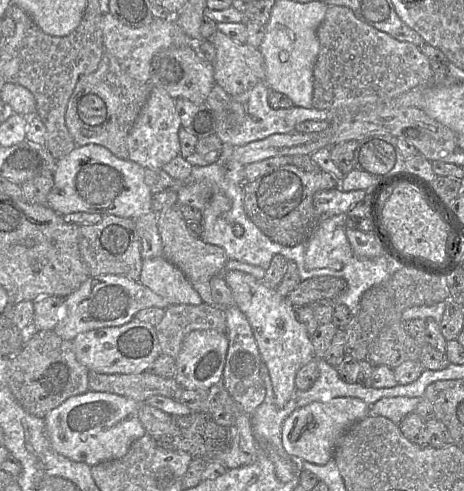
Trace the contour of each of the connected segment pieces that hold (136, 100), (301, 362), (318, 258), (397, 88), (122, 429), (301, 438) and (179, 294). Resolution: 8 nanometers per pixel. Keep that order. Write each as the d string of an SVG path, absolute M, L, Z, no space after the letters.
M104 52L98 69L79 79L67 105L65 123L76 145L101 145L117 158L128 159L128 135L153 87L151 82L132 78L114 56Z
M238 270L221 274L229 286L236 306L245 314L252 328L263 363L266 364L277 407L283 407L296 390L297 371L315 358L311 337L296 317L296 308L287 297L266 286L252 275Z
M344 216L323 217L314 235L308 241L305 252L305 267L308 270L330 267L342 269L340 262L330 263L329 254L333 250L335 226L342 222Z
M329 6L317 29L319 54L314 66L312 108L329 111L360 111L366 106L379 106L383 102L405 93L415 87L433 85L430 60L413 43L398 41L359 20L351 9L345 6Z
M88 390L71 396L43 418L50 444L57 453L89 466L121 458L135 440L146 434L138 417L140 405L110 392Z
M335 397L324 402L312 402L295 409L283 422L283 448L293 459L324 465L333 459L338 439L355 422L369 415L370 406L359 398Z
M164 256L142 261L139 283L166 298L172 305L203 303L184 273Z

